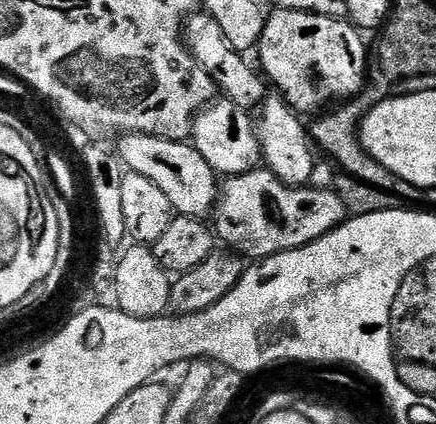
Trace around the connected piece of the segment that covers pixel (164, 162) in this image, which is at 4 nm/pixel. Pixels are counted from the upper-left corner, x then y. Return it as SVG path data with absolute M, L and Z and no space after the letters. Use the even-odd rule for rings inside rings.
M125 134L118 139L117 157L132 174L153 180L165 192L172 211L184 218L206 219L214 211L220 179L194 144L178 138L158 138L152 134ZM207 214L207 215L206 215Z

